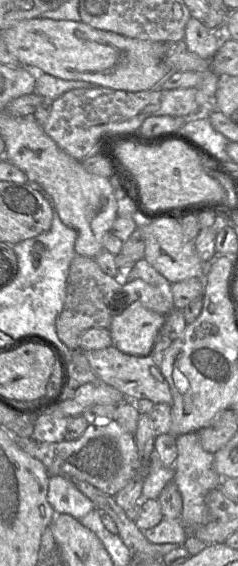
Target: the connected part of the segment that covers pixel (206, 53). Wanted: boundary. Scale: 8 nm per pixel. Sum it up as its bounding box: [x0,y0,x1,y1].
[183,16,221,59]

